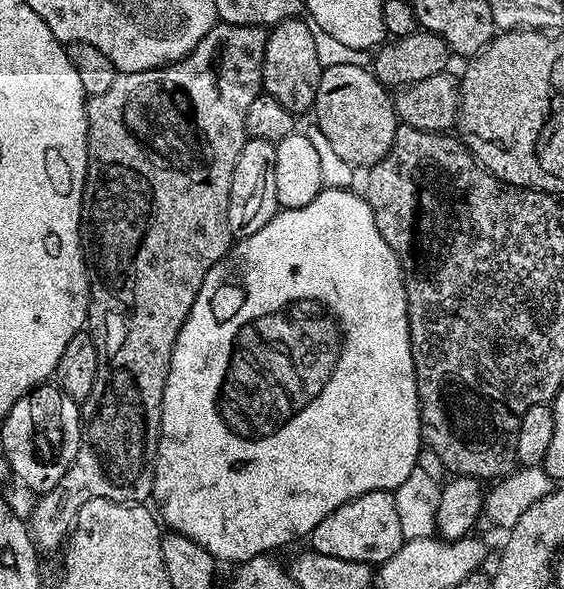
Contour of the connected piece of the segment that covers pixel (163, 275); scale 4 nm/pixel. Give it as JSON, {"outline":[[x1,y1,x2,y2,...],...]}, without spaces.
{"outline":[[218,21,207,32,207,36,186,58,179,62,170,62,158,66,155,70,118,73,115,84,107,88,107,92,92,95,85,104,87,120,87,148,89,149,89,167,85,173,85,191,81,201,81,245,87,259,89,271,89,316,87,329,95,340,95,348,99,352,99,372,95,376,95,388,91,388,91,396,80,403,81,443,77,458,67,468,63,480,55,484,55,488,44,491,37,499,31,519,31,537,42,555,52,550,60,551,67,535,72,531,79,508,87,504,87,500,110,498,116,502,145,504,153,497,153,481,155,480,155,460,157,459,157,437,161,435,161,405,163,404,163,388,167,384,167,372,171,368,171,352,175,348,175,340,191,312,191,304,195,304,195,296,199,296,199,288,203,288,203,280,207,272,219,260,223,260,234,245,235,239,229,221,229,193,231,192,231,176,235,172,235,160,239,160,239,152,243,152,243,144,247,141,245,121,247,108,251,108,251,100,262,93,261,77,263,76,263,52,269,39,268,33,259,26,232,26]]}

